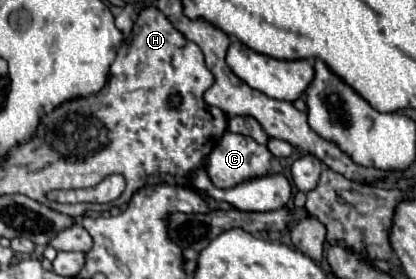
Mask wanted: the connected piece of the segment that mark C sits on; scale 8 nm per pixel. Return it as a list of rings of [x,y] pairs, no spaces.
[[[226,132],[222,136],[222,140],[218,142],[218,146],[214,148],[214,152],[210,154],[210,158],[206,160],[206,172],[208,172],[208,176],[216,188],[228,190],[228,188],[234,188],[246,180],[266,176],[270,172],[272,158],[274,158],[272,152],[264,144],[258,144],[254,138],[244,136],[244,134]]]

